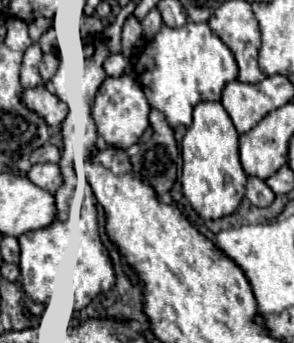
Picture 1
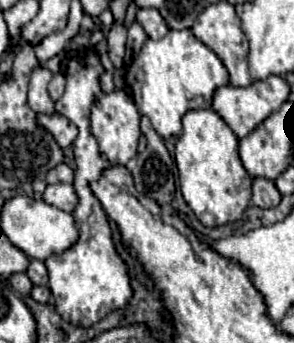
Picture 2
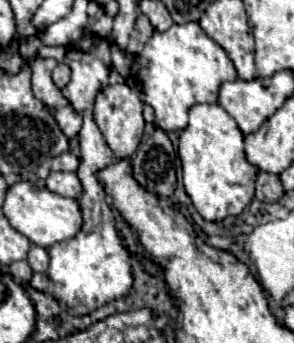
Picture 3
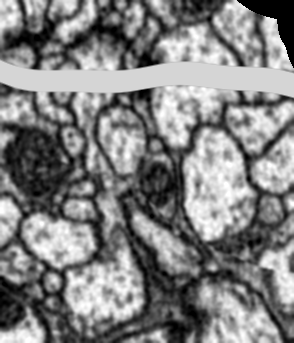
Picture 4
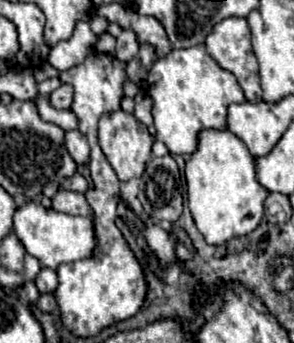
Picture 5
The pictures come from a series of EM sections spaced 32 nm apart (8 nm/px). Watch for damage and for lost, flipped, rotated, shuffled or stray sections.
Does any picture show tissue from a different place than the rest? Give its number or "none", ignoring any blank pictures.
none

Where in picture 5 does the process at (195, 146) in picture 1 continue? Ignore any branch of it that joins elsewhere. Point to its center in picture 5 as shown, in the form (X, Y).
(226, 202)

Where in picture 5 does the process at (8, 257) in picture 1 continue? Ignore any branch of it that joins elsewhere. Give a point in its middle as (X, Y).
(47, 283)

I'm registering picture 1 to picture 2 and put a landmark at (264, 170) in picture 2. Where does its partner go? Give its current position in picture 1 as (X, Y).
(263, 169)

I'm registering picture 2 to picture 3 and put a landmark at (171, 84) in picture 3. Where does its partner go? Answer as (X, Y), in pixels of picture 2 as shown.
(167, 93)

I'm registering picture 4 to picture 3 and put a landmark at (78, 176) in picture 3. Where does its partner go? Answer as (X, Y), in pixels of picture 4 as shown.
(92, 201)

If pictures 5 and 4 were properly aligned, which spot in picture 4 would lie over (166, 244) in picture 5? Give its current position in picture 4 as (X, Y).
(176, 250)

